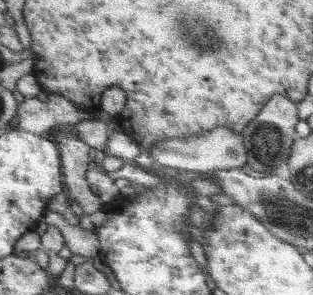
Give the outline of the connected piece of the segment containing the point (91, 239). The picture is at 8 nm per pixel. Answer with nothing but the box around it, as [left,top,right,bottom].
[43,209,100,260]

